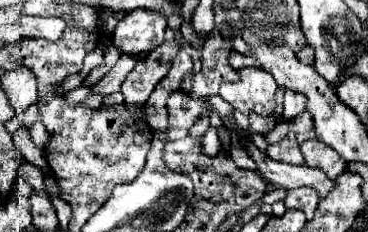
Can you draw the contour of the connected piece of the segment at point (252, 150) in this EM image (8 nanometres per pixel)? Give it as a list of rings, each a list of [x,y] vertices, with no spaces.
[[[256,146],[248,148],[248,154],[252,160],[258,164],[258,170],[266,182],[272,182],[278,188],[292,190],[300,186],[310,186],[318,192],[320,198],[326,198],[328,192],[336,186],[334,180],[328,180],[324,172],[318,168],[308,168],[306,164],[294,166],[294,164],[284,164],[284,162],[274,162],[266,154],[262,154]]]

